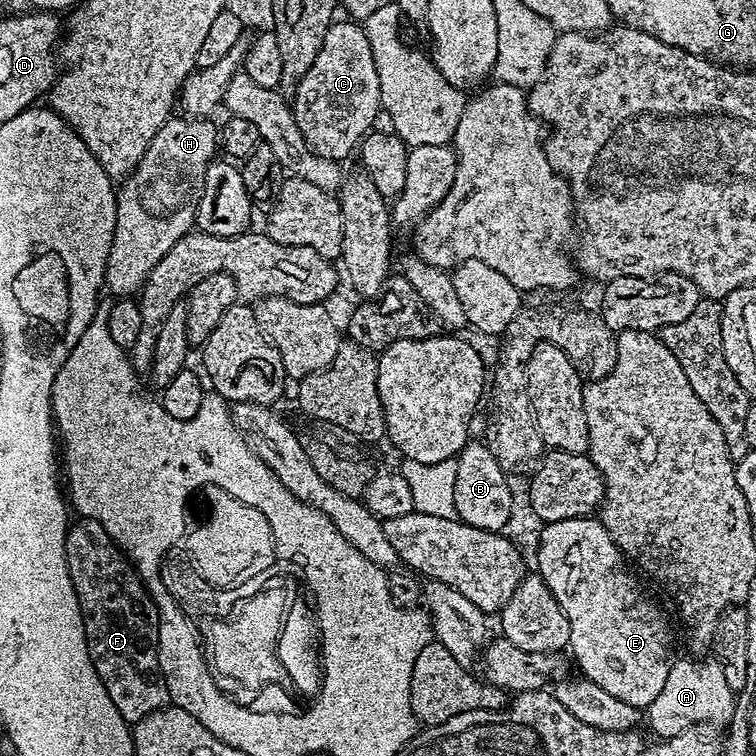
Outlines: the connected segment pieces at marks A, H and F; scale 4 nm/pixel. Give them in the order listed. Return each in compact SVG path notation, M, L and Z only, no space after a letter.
M680 660L676 664L675 661L675 663L669 667L668 673L666 674L666 683L662 685L662 694L658 694L658 698L654 698L654 702L650 702L650 706L646 710L646 724L649 724L649 726L657 732L657 737L660 738L667 738L674 734L682 734L682 730L686 730L695 724L714 724L720 726L732 719L732 710L734 707L734 699L732 700L732 698L734 698L734 691L726 684L726 681L722 676L722 670L717 663L709 662L709 664L695 664L692 660Z
M169 118L161 126L158 134L146 146L146 154L138 162L138 166L119 185L116 193L116 225L114 238L110 246L110 258L106 258L106 274L104 282L107 291L113 292L116 298L132 298L144 287L146 278L158 262L186 233L193 231L196 222L196 213L200 207L202 191L200 184L205 183L204 175L208 165L213 163L218 156L218 128L208 118L183 118L176 120Z
M87 518L77 521L68 525L66 566L70 566L70 582L74 582L78 594L88 653L102 686L106 686L106 694L110 694L110 702L118 706L124 721L134 726L146 714L170 704L158 666L160 615L135 563L112 541L100 522Z

